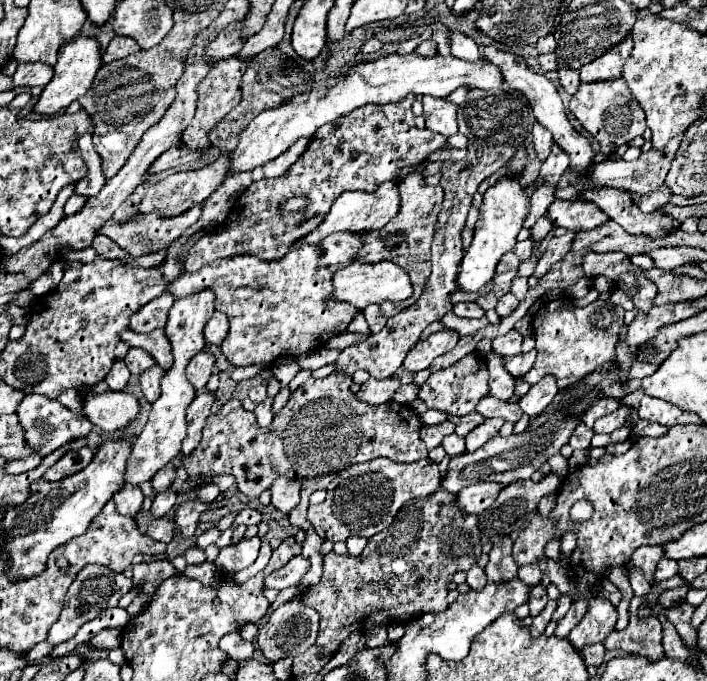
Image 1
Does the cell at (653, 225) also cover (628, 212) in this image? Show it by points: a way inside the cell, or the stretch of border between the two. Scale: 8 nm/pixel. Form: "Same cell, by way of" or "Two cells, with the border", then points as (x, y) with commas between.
Same cell, by way of (636, 222)

